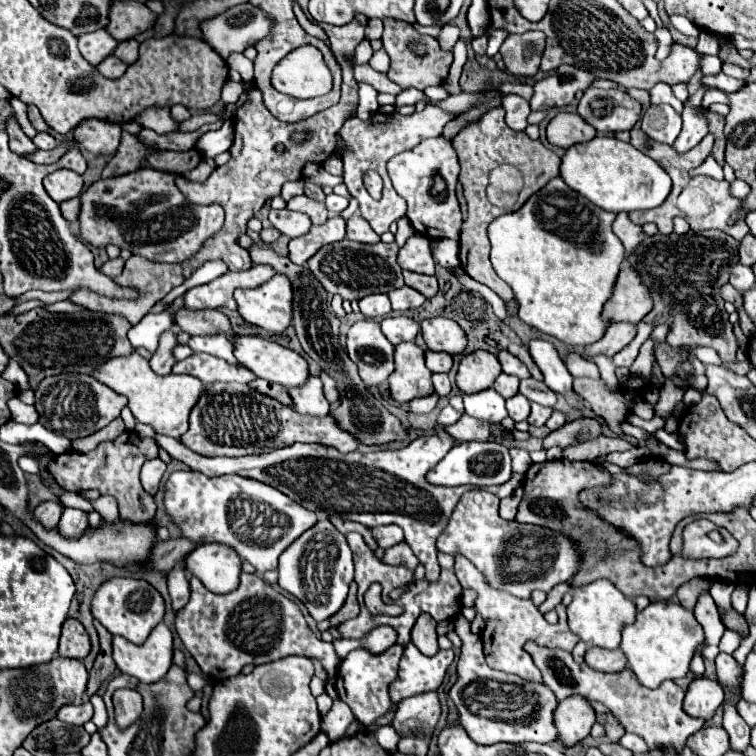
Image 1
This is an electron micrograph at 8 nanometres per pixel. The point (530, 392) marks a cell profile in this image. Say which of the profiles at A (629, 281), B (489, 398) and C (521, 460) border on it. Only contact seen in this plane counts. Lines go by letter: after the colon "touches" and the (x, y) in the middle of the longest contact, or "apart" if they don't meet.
A: apart
B: apart
C: apart

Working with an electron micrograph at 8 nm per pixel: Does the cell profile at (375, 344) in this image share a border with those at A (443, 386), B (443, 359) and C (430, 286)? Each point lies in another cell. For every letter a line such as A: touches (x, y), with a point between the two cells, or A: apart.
A: apart
B: apart
C: apart

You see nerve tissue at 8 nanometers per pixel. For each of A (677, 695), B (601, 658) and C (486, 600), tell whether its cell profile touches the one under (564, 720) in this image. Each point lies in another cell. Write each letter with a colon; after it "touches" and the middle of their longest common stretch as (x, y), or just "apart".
A: touches (576, 695)
B: apart
C: apart

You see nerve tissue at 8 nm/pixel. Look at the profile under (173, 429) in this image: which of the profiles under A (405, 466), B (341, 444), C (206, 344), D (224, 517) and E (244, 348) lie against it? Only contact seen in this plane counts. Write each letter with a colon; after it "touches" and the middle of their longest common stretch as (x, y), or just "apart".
A: touches (168, 435)
B: touches (191, 411)
C: apart
D: apart
E: apart

